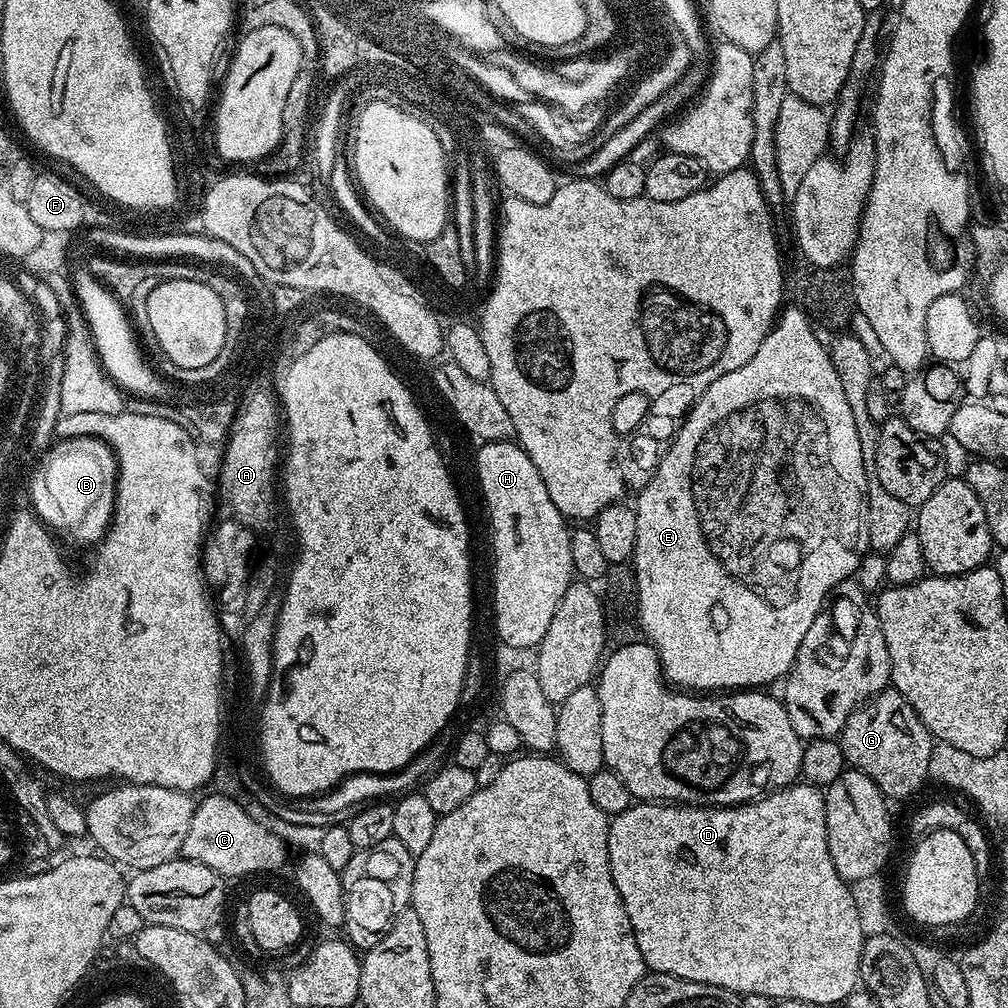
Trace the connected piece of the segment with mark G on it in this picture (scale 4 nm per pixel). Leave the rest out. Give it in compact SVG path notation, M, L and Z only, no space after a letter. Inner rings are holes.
M884 689L874 698L871 706L856 709L847 719L838 739L845 763L870 777L887 799L906 798L929 779L934 738L910 702L896 689Z

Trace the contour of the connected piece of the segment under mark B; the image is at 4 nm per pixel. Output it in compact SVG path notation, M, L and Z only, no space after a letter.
M71 436L68 440L56 440L57 453L52 459L48 480L45 477L35 478L36 495L32 506L40 513L40 519L53 533L65 536L76 544L95 546L103 540L112 523L112 512L116 508L116 455L105 440L96 436Z

